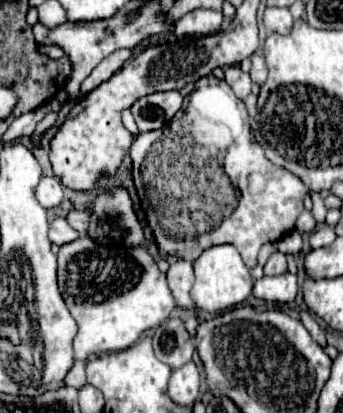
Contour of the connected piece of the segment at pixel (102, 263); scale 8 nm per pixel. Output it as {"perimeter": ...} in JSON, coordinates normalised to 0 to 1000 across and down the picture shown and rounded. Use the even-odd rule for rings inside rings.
{"perimeter":[[[242,569],[172,603],[166,666],[178,719],[230,792],[213,821],[213,855],[236,874],[277,855],[382,840],[417,801],[469,787],[510,748],[481,661],[458,651],[417,598],[300,598]]]}

